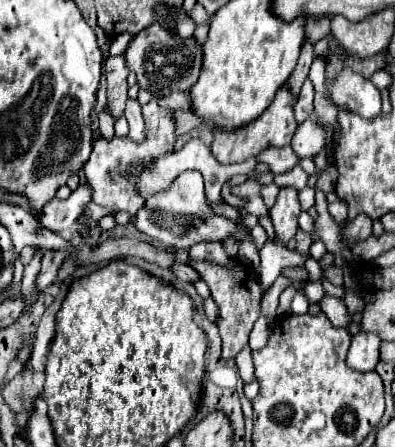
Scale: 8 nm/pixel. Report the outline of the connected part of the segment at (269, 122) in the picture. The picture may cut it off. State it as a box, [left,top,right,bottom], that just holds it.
[211,87,297,163]

